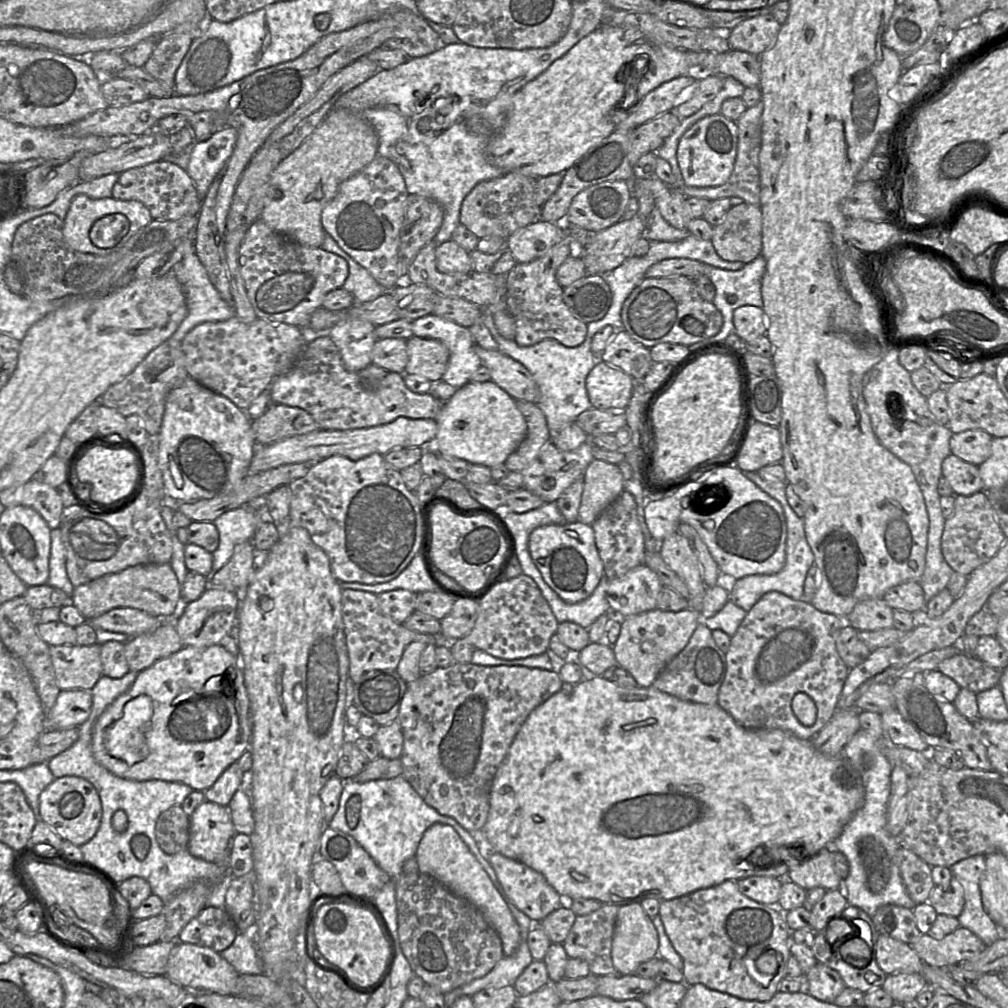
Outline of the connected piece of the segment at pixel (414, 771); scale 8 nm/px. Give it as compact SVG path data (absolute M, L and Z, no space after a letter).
M454 662L421 674L407 683L396 719L403 734L400 757L402 776L438 813L452 817L468 831L481 830L489 814L493 779L515 736L530 713L562 687L559 673L525 666L482 666L471 662Z

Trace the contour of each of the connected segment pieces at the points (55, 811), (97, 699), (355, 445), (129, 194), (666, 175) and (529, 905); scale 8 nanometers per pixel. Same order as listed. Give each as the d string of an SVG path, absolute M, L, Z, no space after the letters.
M55 778L39 796L40 818L63 840L81 846L97 833L102 818L102 804L96 788L84 778Z
M129 671L120 678L101 676L91 689L92 708L87 720L93 720L95 724L98 717L121 694L125 693L134 683L139 672Z
M399 417L390 423L367 428L349 430L318 429L307 434L287 437L270 444L257 445L248 474L256 474L284 464L314 463L333 455L358 460L374 453L384 455L398 448L431 447L437 430L438 426L435 419L412 419L407 417Z
M160 160L131 168L118 175L112 197L119 200L136 200L144 204L154 220L178 220L197 215L201 203L188 172L171 162Z
M760 100L756 105L747 108L736 121L738 127L738 148L733 171L728 180L714 187L692 187L684 184L674 176L670 164L661 157L657 157L655 176L671 187L678 187L686 197L702 197L708 200L719 198L740 197L744 202L760 205L760 173L759 173L759 152L761 148L762 113L764 104Z
M492 851L489 864L510 901L534 923L540 923L548 914L561 907L561 895L545 877L527 865Z

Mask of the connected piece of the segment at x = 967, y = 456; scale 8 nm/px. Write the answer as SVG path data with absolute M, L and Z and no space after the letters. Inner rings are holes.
M982 429L954 433L950 439L951 453L962 460L979 466L991 455L993 437Z

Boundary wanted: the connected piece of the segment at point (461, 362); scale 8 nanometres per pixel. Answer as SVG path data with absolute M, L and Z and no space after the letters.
M434 314L415 319L411 324L413 335L436 339L447 346L450 358L442 381L457 388L471 381L482 361L475 351L476 344L467 327Z

